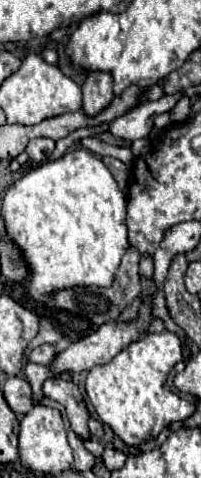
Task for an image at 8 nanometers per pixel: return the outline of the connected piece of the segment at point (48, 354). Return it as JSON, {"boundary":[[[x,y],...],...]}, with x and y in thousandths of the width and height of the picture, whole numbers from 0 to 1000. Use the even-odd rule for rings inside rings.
{"boundary":[[[199,722],[179,726],[139,747],[159,759],[249,759],[269,747],[289,743],[289,726],[279,722]]]}

